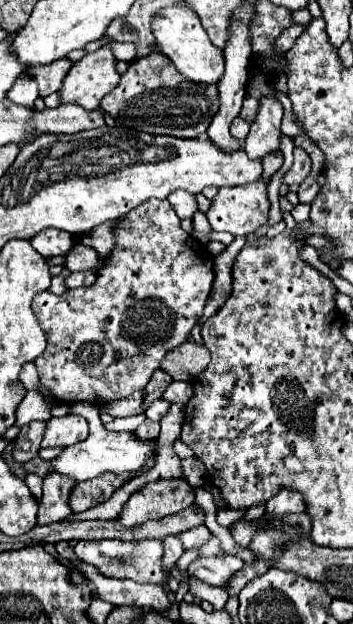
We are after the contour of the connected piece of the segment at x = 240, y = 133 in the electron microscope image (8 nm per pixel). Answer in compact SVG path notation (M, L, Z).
M234 118L232 126L230 126L230 134L236 138L236 140L244 140L248 136L248 130L250 130L250 124L242 118Z

